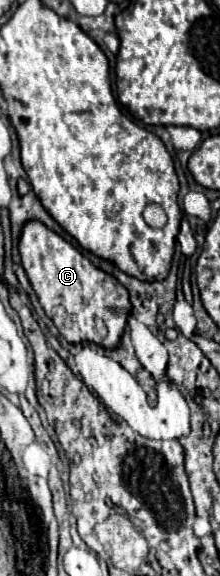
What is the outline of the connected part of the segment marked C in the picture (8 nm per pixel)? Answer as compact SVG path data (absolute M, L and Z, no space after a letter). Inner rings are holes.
M27 223L19 239L21 263L29 283L39 297L45 315L55 323L67 343L95 343L103 349L117 349L131 315L127 289L113 275L97 269L69 241L49 231L43 223ZM107 337L107 343L101 343Z

